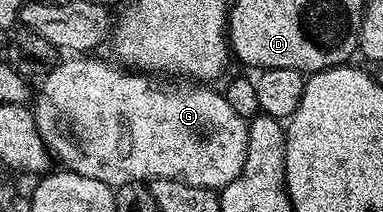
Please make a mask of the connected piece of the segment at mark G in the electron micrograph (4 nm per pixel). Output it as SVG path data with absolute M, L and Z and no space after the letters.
M70 56L67 62L59 61L41 79L39 86L42 87L39 90L37 87L32 102L42 142L57 161L58 158L62 161L59 163L65 169L115 188L129 182L167 178L196 188L221 191L223 186L232 184L232 180L240 176L248 152L248 122L232 110L225 93L218 91L217 94L206 84L163 80L94 57L98 56Z

